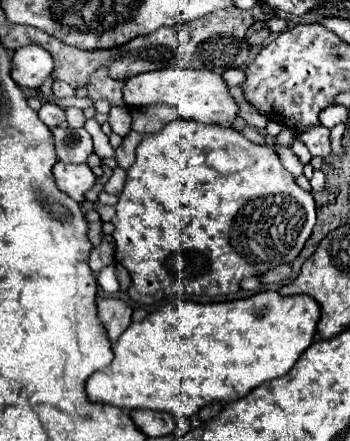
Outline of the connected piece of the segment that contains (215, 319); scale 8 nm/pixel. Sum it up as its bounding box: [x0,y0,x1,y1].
[86,290,320,416]

